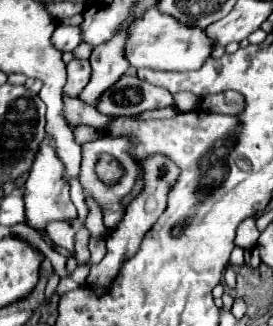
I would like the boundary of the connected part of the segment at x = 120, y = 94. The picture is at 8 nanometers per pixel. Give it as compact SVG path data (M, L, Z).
M122 75L98 103L98 111L114 117L130 117L148 109L170 107L174 97L170 91L140 81L136 75Z

